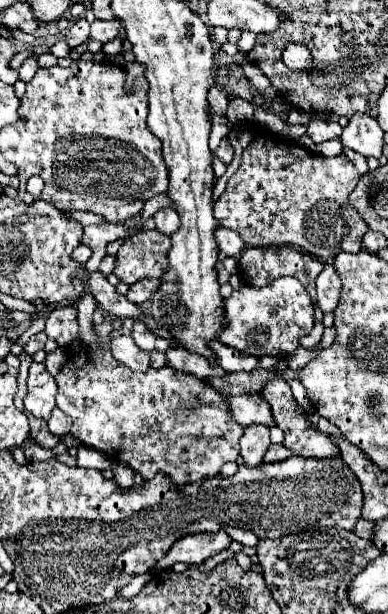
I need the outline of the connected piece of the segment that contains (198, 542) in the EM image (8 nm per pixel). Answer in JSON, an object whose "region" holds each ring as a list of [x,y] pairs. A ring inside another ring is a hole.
{"region":[[[226,531],[216,533],[198,533],[182,537],[172,545],[166,557],[156,565],[156,569],[170,569],[174,563],[182,561],[188,565],[202,565],[206,559],[214,557],[218,551],[226,549],[232,543]]]}

